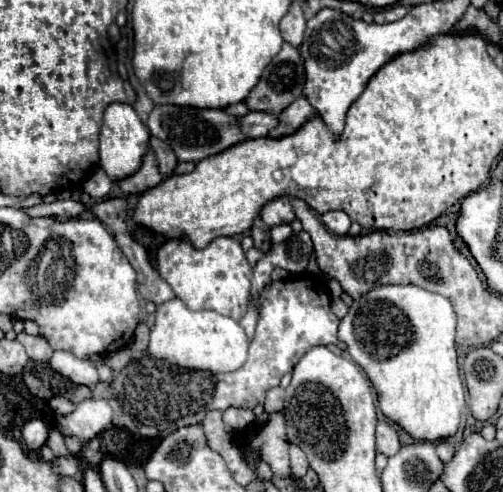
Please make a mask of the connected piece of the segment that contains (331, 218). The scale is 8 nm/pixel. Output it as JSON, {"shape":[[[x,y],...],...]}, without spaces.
{"shape":[[[336,210],[336,212],[324,212],[320,218],[322,218],[322,224],[324,224],[330,232],[334,232],[334,234],[346,234],[348,228],[350,228],[350,218],[348,218],[348,214],[344,214],[344,212],[340,212],[340,210]]]}

